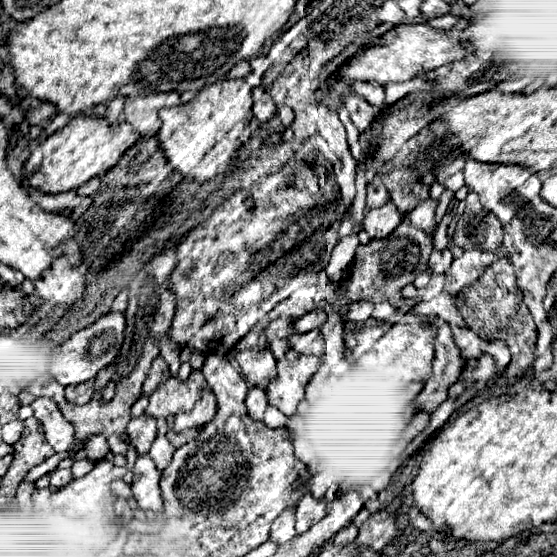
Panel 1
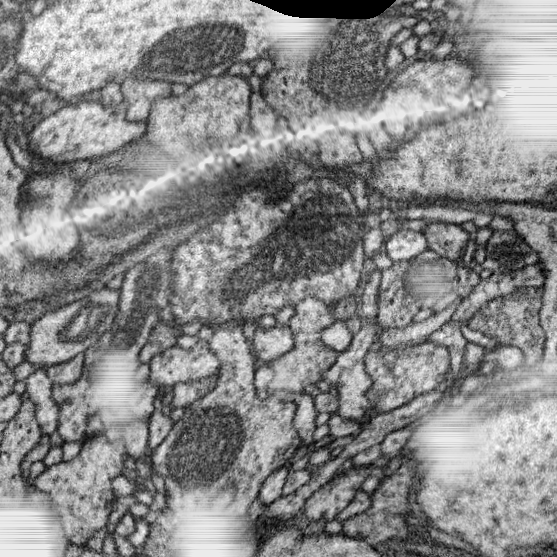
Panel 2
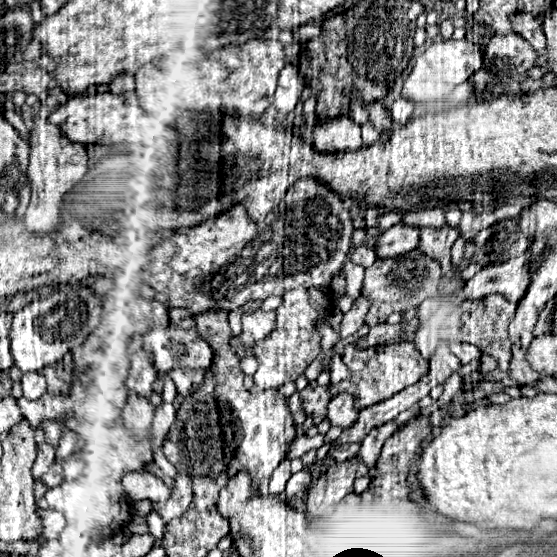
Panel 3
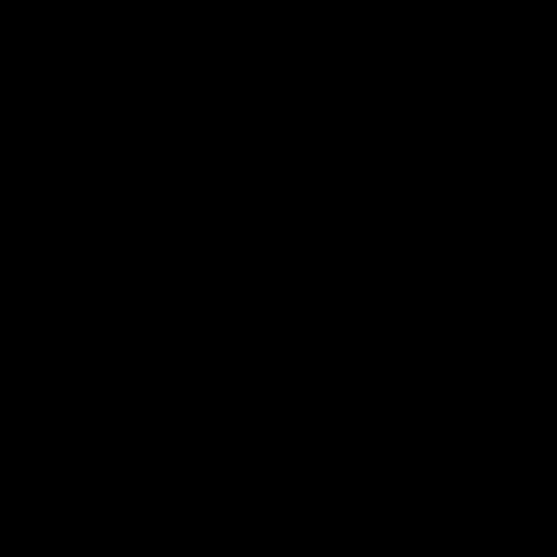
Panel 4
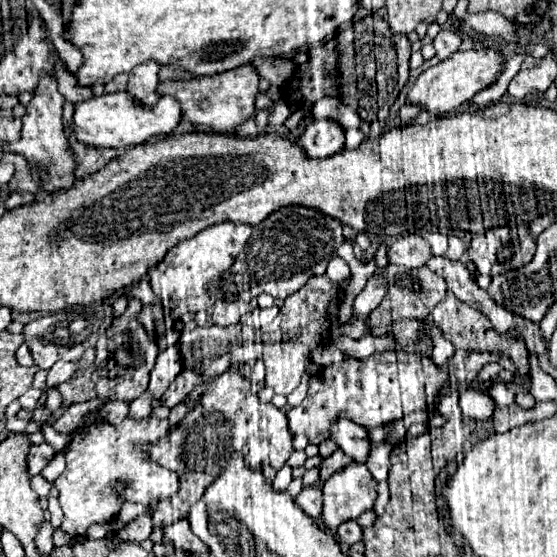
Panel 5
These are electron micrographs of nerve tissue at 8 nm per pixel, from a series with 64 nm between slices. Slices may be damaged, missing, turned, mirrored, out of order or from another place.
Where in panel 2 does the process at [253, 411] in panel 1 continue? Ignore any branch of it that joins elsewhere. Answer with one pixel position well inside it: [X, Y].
[265, 376]

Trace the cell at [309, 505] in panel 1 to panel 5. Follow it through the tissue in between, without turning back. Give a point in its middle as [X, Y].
[311, 497]

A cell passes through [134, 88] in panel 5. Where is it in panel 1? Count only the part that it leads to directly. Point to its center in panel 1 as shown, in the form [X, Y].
[143, 112]

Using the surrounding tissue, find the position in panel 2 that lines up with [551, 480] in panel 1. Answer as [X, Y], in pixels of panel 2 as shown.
[556, 500]

